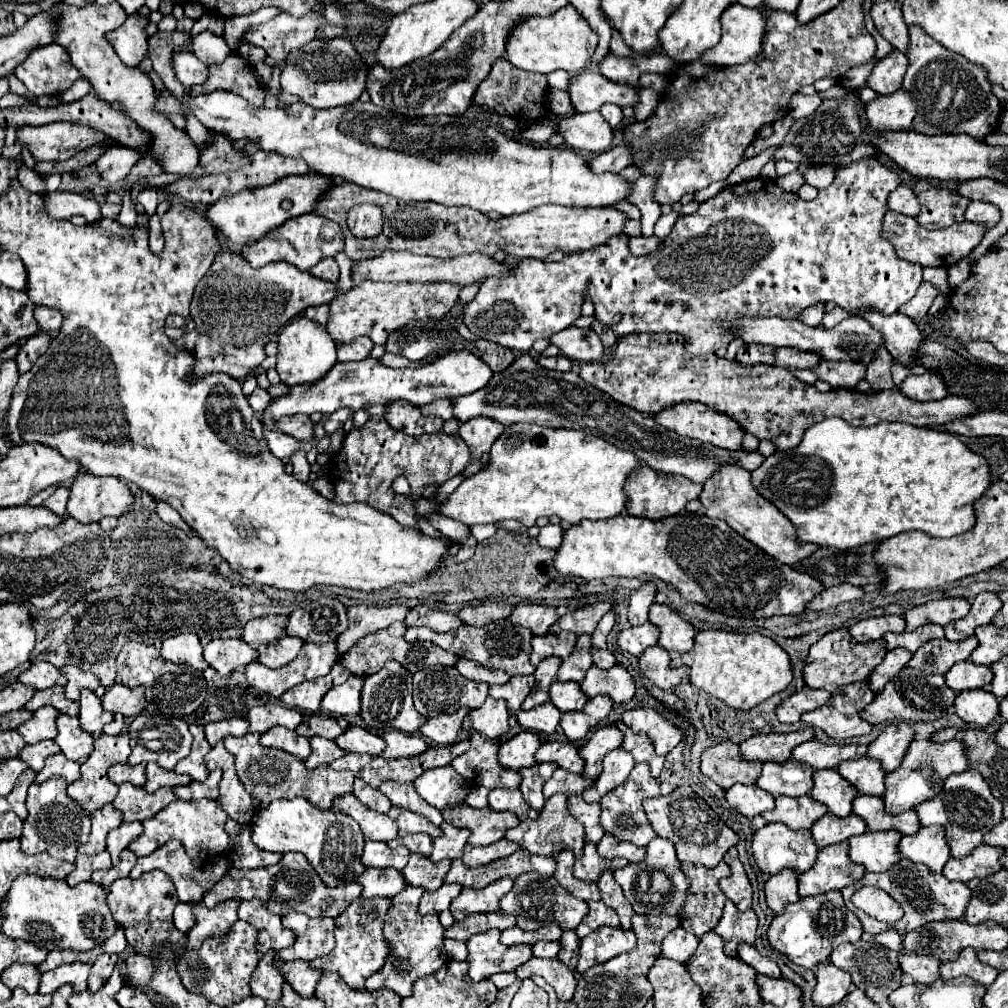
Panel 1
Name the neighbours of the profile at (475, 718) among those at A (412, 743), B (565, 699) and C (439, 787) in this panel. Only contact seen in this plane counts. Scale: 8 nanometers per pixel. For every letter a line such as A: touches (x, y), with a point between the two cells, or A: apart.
A: apart
B: apart
C: apart

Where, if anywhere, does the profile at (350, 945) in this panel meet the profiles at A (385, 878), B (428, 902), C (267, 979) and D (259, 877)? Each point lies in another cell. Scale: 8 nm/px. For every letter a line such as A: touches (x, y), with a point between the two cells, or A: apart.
A: touches (376, 896)
B: apart
C: apart
D: touches (347, 906)

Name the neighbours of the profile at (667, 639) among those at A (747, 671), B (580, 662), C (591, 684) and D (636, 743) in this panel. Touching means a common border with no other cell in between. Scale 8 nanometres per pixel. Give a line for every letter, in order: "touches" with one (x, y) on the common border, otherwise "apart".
A: touches (693, 644)
B: apart
C: apart
D: apart

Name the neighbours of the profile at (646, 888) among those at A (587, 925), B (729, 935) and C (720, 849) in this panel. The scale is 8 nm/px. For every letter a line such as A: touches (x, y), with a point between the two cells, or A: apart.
A: apart
B: apart
C: touches (672, 844)

